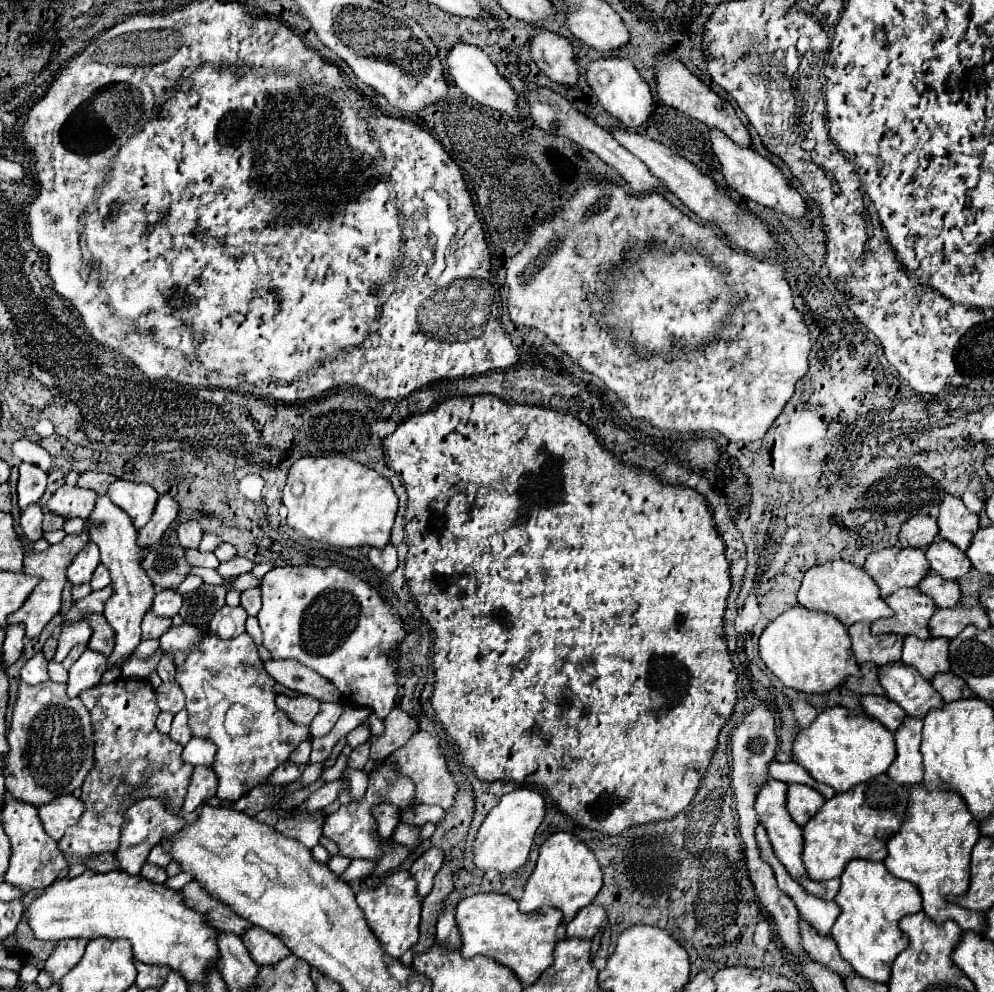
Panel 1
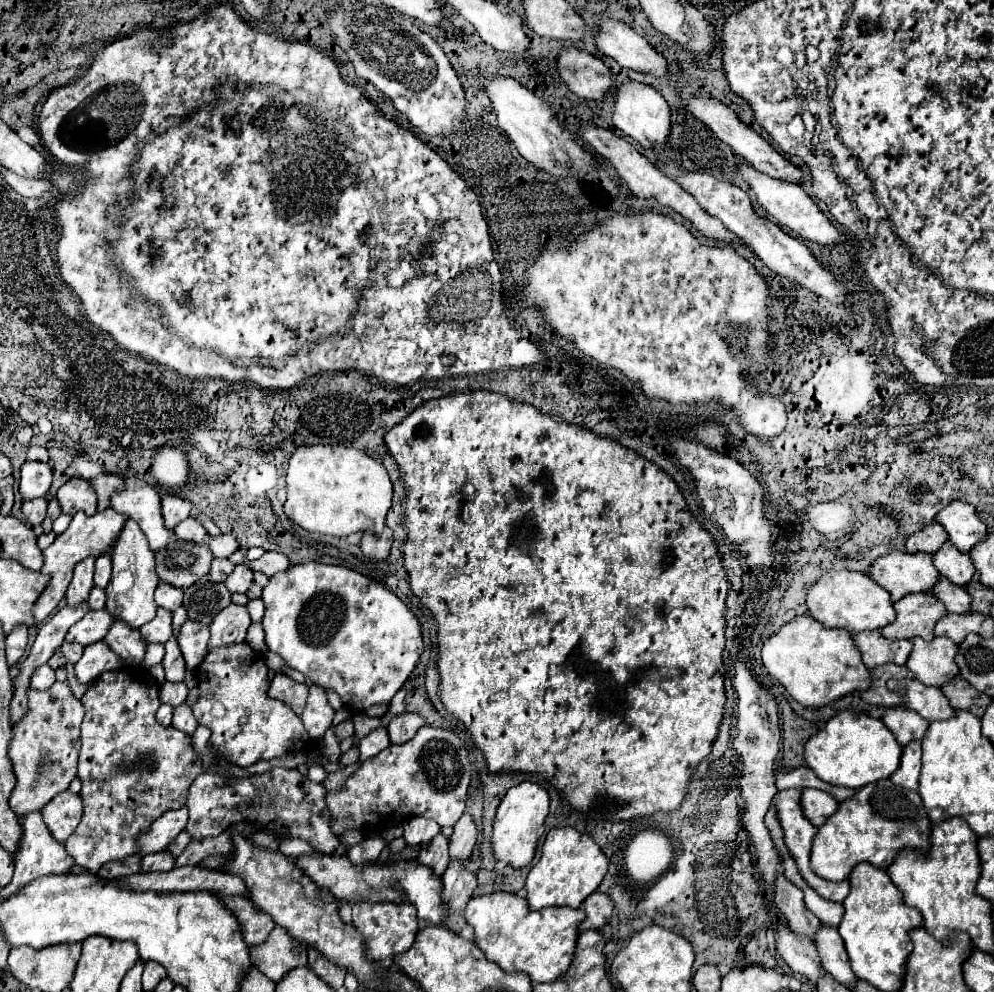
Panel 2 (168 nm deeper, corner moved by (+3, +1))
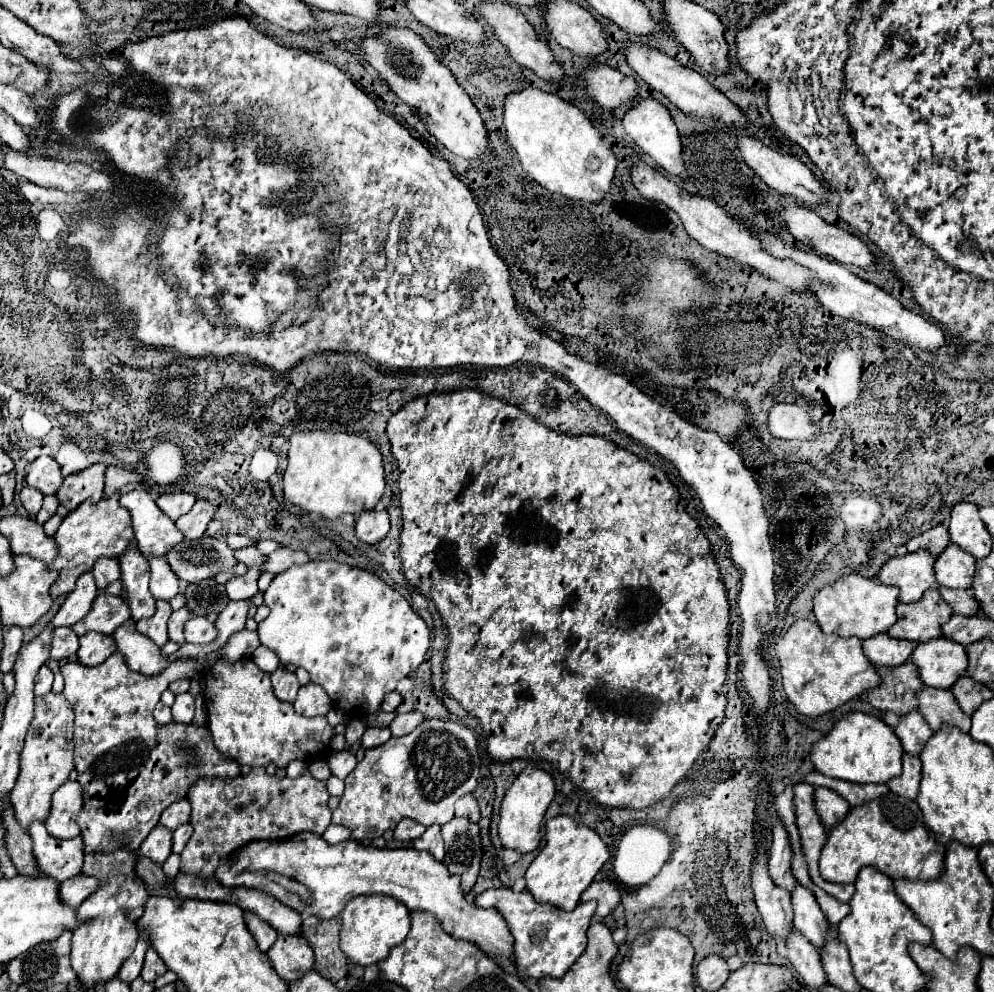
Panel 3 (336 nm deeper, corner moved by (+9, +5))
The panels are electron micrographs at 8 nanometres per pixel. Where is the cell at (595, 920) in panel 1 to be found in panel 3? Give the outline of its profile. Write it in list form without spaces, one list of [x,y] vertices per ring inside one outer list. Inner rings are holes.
[[[598,880],[598,882],[592,882],[592,886],[588,886],[588,890],[584,890],[582,902],[588,902],[588,900],[596,900],[598,902],[596,916],[604,918],[618,906],[620,894],[618,894],[616,886],[612,886],[610,882]]]

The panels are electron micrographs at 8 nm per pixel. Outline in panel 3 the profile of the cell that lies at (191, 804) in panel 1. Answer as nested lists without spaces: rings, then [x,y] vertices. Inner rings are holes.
[[[254,768],[246,776],[232,780],[198,780],[188,792],[194,834],[180,854],[180,872],[210,878],[224,856],[230,856],[236,848],[252,840],[284,840],[298,832],[324,834],[332,820],[328,798],[326,782],[316,780],[308,770],[298,778],[268,776],[264,768]]]

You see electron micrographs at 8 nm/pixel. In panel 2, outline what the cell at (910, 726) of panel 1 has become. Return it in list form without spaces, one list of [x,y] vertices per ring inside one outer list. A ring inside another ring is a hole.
[[[912,740],[902,748],[902,760],[898,770],[890,776],[890,780],[902,788],[916,790],[918,788],[918,778],[920,778],[920,742]]]

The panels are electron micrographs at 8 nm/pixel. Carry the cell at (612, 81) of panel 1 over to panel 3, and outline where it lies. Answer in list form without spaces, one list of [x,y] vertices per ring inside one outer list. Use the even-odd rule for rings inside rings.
[[[648,98],[648,100],[636,100],[634,106],[626,112],[624,120],[622,120],[626,132],[632,136],[632,140],[660,166],[664,168],[668,174],[678,176],[678,178],[688,178],[688,170],[686,170],[686,162],[682,160],[682,144],[680,144],[680,136],[678,136],[678,128],[670,116],[670,112],[666,110],[666,106],[662,106],[660,102]]]

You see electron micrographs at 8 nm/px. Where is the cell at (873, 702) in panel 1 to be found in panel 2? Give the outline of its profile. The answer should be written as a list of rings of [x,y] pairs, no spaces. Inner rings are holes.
[[[892,706],[892,708],[884,708],[884,716],[882,716],[884,726],[896,736],[896,740],[906,746],[910,740],[922,740],[928,722],[918,716],[916,712],[904,708],[904,706]]]

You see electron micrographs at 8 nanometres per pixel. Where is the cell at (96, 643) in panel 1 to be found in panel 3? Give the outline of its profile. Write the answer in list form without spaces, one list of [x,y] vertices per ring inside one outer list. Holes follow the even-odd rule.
[[[126,622],[112,636],[118,642],[118,652],[126,658],[130,670],[144,676],[158,676],[168,666],[168,658],[160,654],[160,648],[148,636],[136,630],[136,622]]]

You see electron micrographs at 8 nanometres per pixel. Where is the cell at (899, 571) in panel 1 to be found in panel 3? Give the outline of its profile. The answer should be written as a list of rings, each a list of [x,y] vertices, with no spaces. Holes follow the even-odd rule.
[[[926,550],[894,556],[882,566],[878,580],[882,584],[900,588],[900,602],[918,602],[922,594],[936,584],[934,560],[936,558]]]

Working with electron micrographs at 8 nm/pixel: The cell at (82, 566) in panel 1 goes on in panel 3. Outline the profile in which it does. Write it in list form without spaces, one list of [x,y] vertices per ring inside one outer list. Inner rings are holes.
[[[92,572],[88,574],[82,574],[76,582],[76,588],[74,592],[70,592],[62,604],[62,608],[58,610],[58,614],[54,616],[52,624],[54,626],[66,626],[66,628],[72,628],[78,620],[82,620],[90,608],[92,608],[92,602],[94,598],[98,596],[98,588],[94,584],[94,578],[92,578]]]

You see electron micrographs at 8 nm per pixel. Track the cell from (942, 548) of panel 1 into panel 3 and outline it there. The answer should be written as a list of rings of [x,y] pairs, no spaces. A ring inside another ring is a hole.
[[[950,544],[934,564],[936,582],[946,588],[972,588],[976,558],[956,544]]]

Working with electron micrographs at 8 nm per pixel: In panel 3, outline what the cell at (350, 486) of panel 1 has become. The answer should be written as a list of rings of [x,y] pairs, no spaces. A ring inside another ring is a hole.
[[[310,430],[290,436],[288,468],[284,472],[284,498],[326,520],[336,520],[342,514],[358,516],[364,510],[374,510],[384,494],[382,454],[370,438],[350,432]]]

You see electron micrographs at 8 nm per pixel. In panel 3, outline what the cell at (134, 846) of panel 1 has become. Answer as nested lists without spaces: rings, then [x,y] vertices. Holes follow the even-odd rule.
[[[184,798],[180,802],[174,802],[172,806],[168,806],[162,816],[160,816],[160,824],[170,828],[170,830],[176,830],[180,824],[186,824],[190,820],[190,802]]]

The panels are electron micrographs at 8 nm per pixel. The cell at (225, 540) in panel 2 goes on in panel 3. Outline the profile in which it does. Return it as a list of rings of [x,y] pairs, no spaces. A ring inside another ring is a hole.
[[[250,546],[250,548],[236,550],[236,558],[240,558],[240,562],[242,562],[242,564],[246,564],[248,568],[256,568],[258,572],[264,572],[262,564],[266,562],[266,554],[262,554],[258,548]]]

